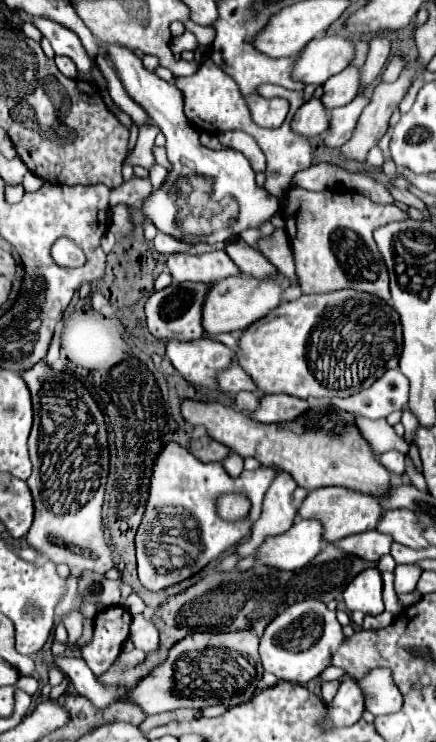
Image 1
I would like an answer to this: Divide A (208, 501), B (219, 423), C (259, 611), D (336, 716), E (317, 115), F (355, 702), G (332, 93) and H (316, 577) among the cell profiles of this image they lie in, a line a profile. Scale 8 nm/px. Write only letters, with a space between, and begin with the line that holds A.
A
B
C H
D F
E
G

